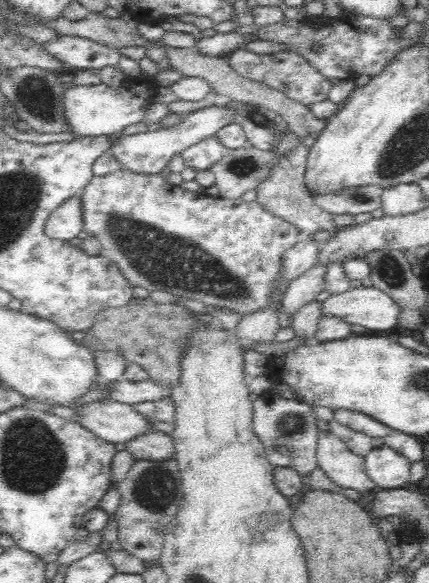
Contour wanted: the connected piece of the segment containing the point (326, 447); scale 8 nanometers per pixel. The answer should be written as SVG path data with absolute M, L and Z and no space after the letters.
M318 430L316 454L317 466L336 486L365 494L378 490L365 472L364 457L352 453L334 433Z

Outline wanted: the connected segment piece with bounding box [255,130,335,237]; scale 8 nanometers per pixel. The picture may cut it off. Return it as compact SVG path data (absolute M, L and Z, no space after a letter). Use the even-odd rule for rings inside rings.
M286 130L282 134L281 142L272 151L280 155L278 164L270 170L270 176L256 188L257 197L255 198L260 205L268 209L274 216L279 216L293 224L302 236L309 236L321 230L335 230L334 215L323 211L308 193L304 185L306 161L309 148L298 141L297 136Z

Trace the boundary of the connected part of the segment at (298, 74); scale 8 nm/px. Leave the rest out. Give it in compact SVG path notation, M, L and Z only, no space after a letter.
M236 49L228 56L231 67L244 78L261 82L267 87L284 93L288 98L310 106L328 99L333 84L320 71L294 51L274 52L272 54L254 54L249 50Z

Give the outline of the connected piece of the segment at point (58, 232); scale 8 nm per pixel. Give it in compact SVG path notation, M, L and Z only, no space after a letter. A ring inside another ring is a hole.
M73 196L56 208L46 222L44 232L54 240L68 241L83 231L82 199Z

